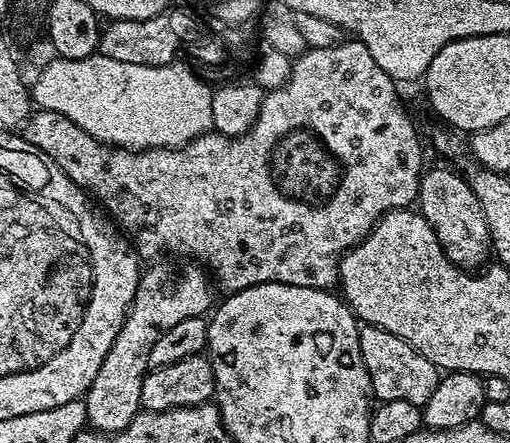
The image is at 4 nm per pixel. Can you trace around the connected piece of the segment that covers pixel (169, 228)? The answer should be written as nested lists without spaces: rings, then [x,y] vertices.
[[[347,38],[335,47],[326,49],[311,47],[305,50],[302,55],[293,60],[290,76],[278,86],[282,87],[276,88],[275,91],[267,90],[263,94],[256,121],[243,135],[237,137],[207,133],[184,144],[183,147],[153,147],[151,151],[127,151],[124,147],[102,143],[88,134],[83,127],[76,125],[76,121],[72,121],[58,111],[41,109],[35,110],[26,120],[24,137],[47,159],[52,160],[77,187],[85,189],[95,200],[102,199],[103,205],[115,215],[113,218],[117,226],[129,236],[143,260],[157,260],[165,256],[162,255],[165,251],[170,254],[167,255],[170,257],[189,257],[204,265],[212,276],[213,282],[217,286],[219,283],[226,293],[243,291],[261,283],[283,283],[297,287],[330,289],[338,283],[338,264],[342,256],[360,243],[382,216],[389,211],[409,208],[417,200],[418,181],[424,170],[422,139],[418,136],[418,131],[414,128],[414,123],[410,120],[401,97],[394,92],[396,80],[388,77],[388,73],[384,73],[384,69],[376,65],[372,53],[368,53],[368,49],[357,38]]]

